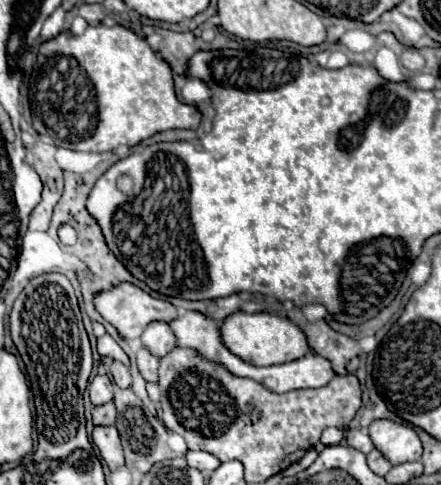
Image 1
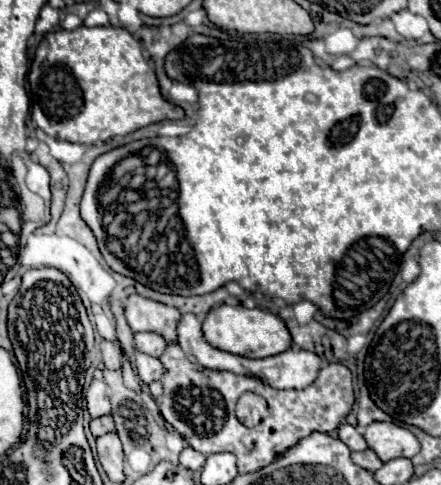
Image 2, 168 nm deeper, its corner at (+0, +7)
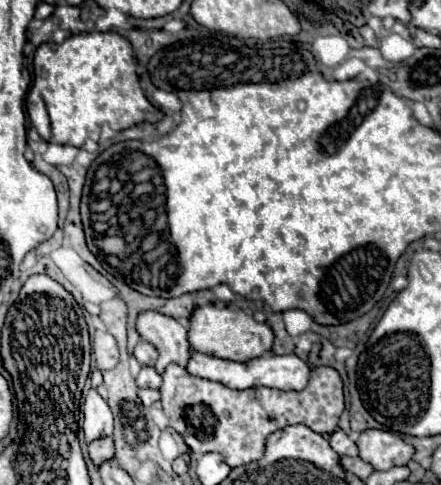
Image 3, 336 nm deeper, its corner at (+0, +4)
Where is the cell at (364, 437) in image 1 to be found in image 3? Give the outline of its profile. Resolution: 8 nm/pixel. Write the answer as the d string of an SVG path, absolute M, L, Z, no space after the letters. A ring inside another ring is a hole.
M336 429L332 435L330 435L330 445L336 453L340 455L350 455L350 457L356 457L358 455L358 447L356 443L342 431L342 429Z

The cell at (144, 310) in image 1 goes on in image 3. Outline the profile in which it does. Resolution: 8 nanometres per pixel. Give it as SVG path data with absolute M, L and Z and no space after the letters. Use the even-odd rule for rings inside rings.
M142 311L136 319L136 329L144 341L152 343L158 349L158 373L162 373L170 363L186 367L186 361L190 357L188 331L176 319L160 315L158 311Z

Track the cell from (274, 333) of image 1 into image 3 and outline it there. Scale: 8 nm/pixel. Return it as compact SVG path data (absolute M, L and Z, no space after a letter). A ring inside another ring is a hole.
M196 307L196 311L190 317L190 331L188 331L190 345L206 355L214 355L220 359L230 361L250 361L260 357L262 353L268 353L274 345L274 331L268 323L258 323L252 315L244 313L242 309L234 311L230 307Z

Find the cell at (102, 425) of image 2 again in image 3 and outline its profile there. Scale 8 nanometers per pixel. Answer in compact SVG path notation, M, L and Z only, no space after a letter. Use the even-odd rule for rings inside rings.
M104 437L104 439L96 439L88 445L88 453L92 457L92 461L96 465L100 465L102 461L110 459L114 455L114 439L112 437Z

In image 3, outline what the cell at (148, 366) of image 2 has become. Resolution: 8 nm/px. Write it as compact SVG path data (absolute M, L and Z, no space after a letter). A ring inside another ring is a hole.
M142 367L142 371L136 377L136 383L140 387L148 387L148 389L158 389L162 385L162 375L154 369L154 367Z

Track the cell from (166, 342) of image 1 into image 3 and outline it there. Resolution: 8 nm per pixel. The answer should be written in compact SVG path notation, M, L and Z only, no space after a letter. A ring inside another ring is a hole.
M140 341L134 349L134 357L142 363L142 365L154 365L156 359L158 359L158 351L152 343L148 341Z

